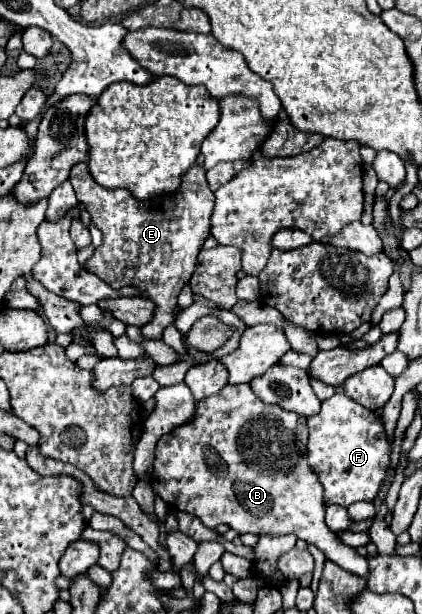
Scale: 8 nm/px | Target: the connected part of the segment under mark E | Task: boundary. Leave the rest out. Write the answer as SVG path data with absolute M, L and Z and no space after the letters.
M84 161L72 167L70 183L78 201L92 215L94 225L104 235L102 245L88 259L86 267L110 287L134 285L142 291L142 297L152 299L158 309L154 319L140 331L144 339L162 339L164 327L174 323L176 297L190 279L200 247L210 235L214 193L208 189L206 169L202 165L188 169L188 173L182 176L182 185L178 189L182 195L178 199L158 197L146 203L134 199L126 189L106 191L104 187L98 187Z

